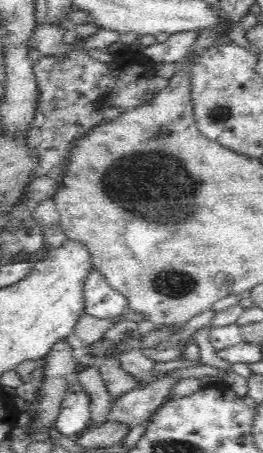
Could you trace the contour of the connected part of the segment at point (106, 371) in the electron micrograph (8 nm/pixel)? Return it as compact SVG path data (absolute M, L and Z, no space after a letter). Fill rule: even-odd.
M103 356L103 359L99 360L98 365L113 402L117 401L129 390L132 390L132 388L137 387L137 379L120 365L119 359L116 356L115 358Z

